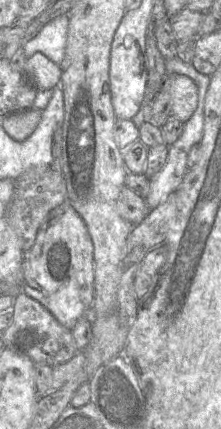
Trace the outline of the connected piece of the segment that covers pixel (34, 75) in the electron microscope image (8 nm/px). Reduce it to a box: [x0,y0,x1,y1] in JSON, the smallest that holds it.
[23,52,62,90]

